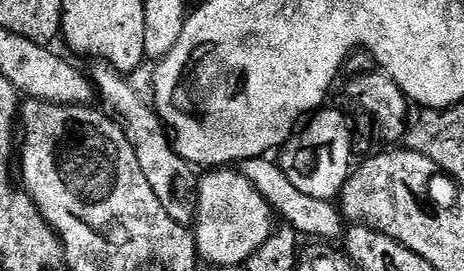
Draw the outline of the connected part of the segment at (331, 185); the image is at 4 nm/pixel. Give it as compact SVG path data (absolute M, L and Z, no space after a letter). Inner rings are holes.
M319 111L309 121L310 125L307 123L286 141L280 152L280 163L284 174L288 176L288 182L292 182L296 190L312 198L331 200L341 193L352 171L352 132L346 129L346 120L340 113L326 111Z

